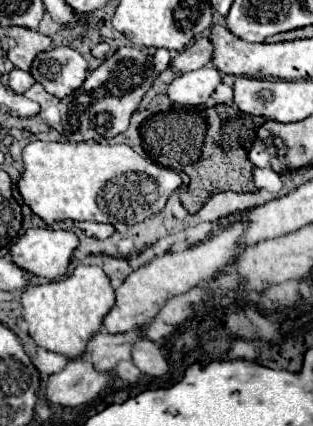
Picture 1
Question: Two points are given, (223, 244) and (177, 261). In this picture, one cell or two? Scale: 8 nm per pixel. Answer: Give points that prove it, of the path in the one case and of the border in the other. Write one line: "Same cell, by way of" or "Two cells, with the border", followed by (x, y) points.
Same cell, by way of (200, 255)

